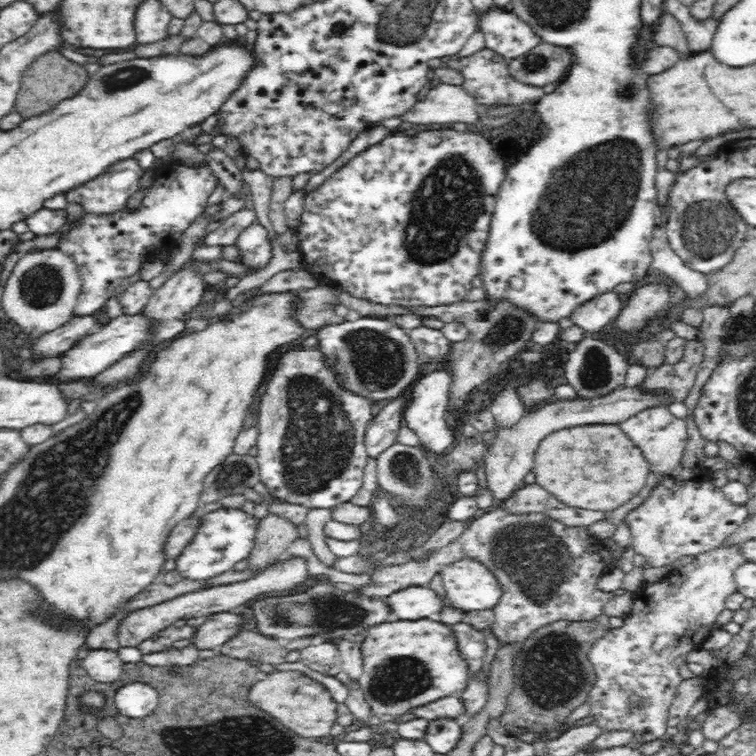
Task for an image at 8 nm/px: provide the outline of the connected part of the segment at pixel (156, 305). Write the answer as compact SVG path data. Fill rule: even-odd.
M191 261L182 270L176 271L161 287L160 292L155 292L143 310L145 314L159 320L158 342L182 335L185 328L184 321L182 321L184 314L188 310L192 310L192 307L201 299L209 286L209 284L206 284L206 278L204 278L204 274L207 272L202 272L202 266L198 262Z

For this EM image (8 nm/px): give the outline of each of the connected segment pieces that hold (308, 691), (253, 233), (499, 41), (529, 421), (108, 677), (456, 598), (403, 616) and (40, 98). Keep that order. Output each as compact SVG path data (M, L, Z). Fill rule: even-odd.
M274 671L261 681L257 681L248 690L248 700L260 710L268 713L292 733L304 739L322 738L331 740L330 730L338 720L338 703L320 681L300 671Z
M260 223L250 226L237 240L237 246L244 254L245 265L260 269L271 258L268 230Z
M499 8L488 14L482 13L479 30L485 36L485 48L506 60L527 53L541 41L523 20Z
M624 386L622 388L615 389L612 393L606 394L606 396L598 397L598 398L592 398L592 399L574 399L574 400L568 400L568 401L562 401L558 400L558 402L552 402L548 405L544 405L543 407L540 407L534 412L527 412L526 416L520 420L520 424L518 426L514 426L514 428L508 428L508 430L500 430L500 432L491 435L491 442L493 444L493 447L490 448L490 454L486 456L486 466L485 466L485 474L486 474L486 486L488 487L488 490L490 490L490 494L492 494L492 500L494 502L494 507L499 507L502 505L505 500L508 500L508 498L512 498L514 494L516 494L516 491L520 489L520 484L524 482L524 478L530 474L530 472L533 472L534 470L534 456L536 456L536 450L538 450L538 446L540 446L540 442L548 436L548 434L552 434L552 432L556 432L556 430L562 430L562 428L570 428L570 426L584 426L584 424L596 424L596 422L608 422L608 424L616 424L624 422L629 416L632 416L634 413L640 412L641 410L647 409L648 407L654 407L658 405L664 405L666 404L659 404L657 401L652 400L650 397L646 397L645 395L642 395L636 391L636 389L630 387L630 386Z
M94 649L89 650L81 661L82 668L96 682L116 682L120 680L123 670L123 662L115 650Z
M473 559L452 564L441 576L448 600L466 613L493 609L503 591L493 572Z
M429 586L406 588L391 594L392 620L438 619L444 612L444 602Z
M58 50L53 51L32 64L22 78L22 89L15 100L15 110L22 113L25 120L42 116L44 112L52 112L60 102L80 94L88 82L90 82L90 74L84 66L74 64Z

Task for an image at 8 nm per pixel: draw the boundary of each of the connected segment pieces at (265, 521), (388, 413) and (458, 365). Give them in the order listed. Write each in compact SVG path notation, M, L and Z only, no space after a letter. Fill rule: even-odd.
M270 511L257 521L256 544L249 555L249 566L259 567L286 554L286 548L298 537L298 524L282 513Z
M400 394L386 400L384 408L370 421L366 430L365 447L368 456L377 458L389 446L398 444L398 434L405 423L405 409L412 404L413 394Z
M486 297L483 300L461 300L451 305L434 308L408 308L421 318L438 318L443 323L456 322L469 329L466 340L453 343L447 357L449 368L454 371L454 385L451 388L449 406L460 408L468 395L498 372L503 360L518 357L533 340L534 332L542 325L542 320L526 305L518 305L506 297Z

